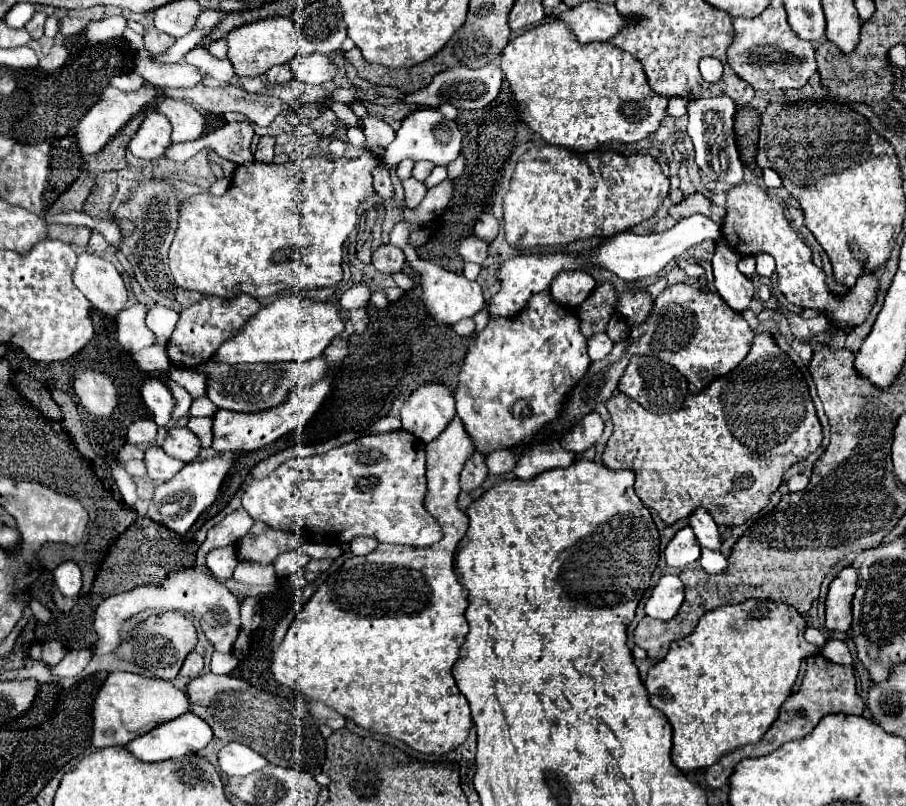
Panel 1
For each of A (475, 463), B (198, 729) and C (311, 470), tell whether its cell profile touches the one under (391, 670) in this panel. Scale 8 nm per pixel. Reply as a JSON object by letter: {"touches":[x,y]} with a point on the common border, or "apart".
{"A":{"touches":[461,471]},"B":"apart","C":{"touches":[426,509]}}

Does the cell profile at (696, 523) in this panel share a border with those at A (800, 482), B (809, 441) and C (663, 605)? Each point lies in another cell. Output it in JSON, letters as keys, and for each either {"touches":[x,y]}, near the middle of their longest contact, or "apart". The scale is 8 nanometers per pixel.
{"A":"apart","B":{"touches":[708,513]},"C":"apart"}

